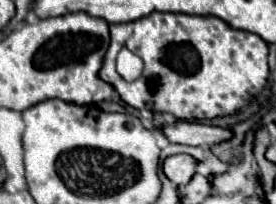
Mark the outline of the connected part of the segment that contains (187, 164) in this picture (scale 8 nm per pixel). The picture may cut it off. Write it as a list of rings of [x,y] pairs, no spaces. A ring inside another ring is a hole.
[[[177,154],[177,156],[169,156],[163,160],[165,176],[177,186],[183,186],[193,178],[195,166],[197,166],[197,160],[189,154]]]

